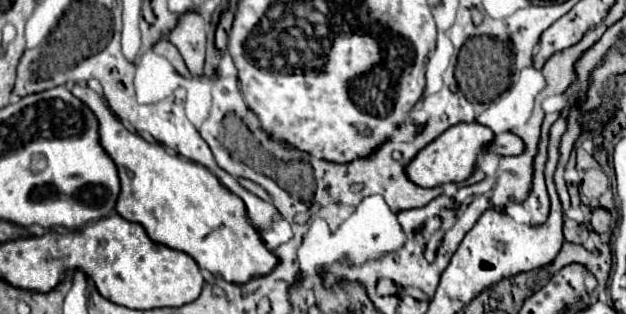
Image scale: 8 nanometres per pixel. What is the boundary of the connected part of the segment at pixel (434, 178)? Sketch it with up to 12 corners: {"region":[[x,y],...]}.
{"region":[[458,123],[406,167],[420,187],[460,183],[494,131]]}

